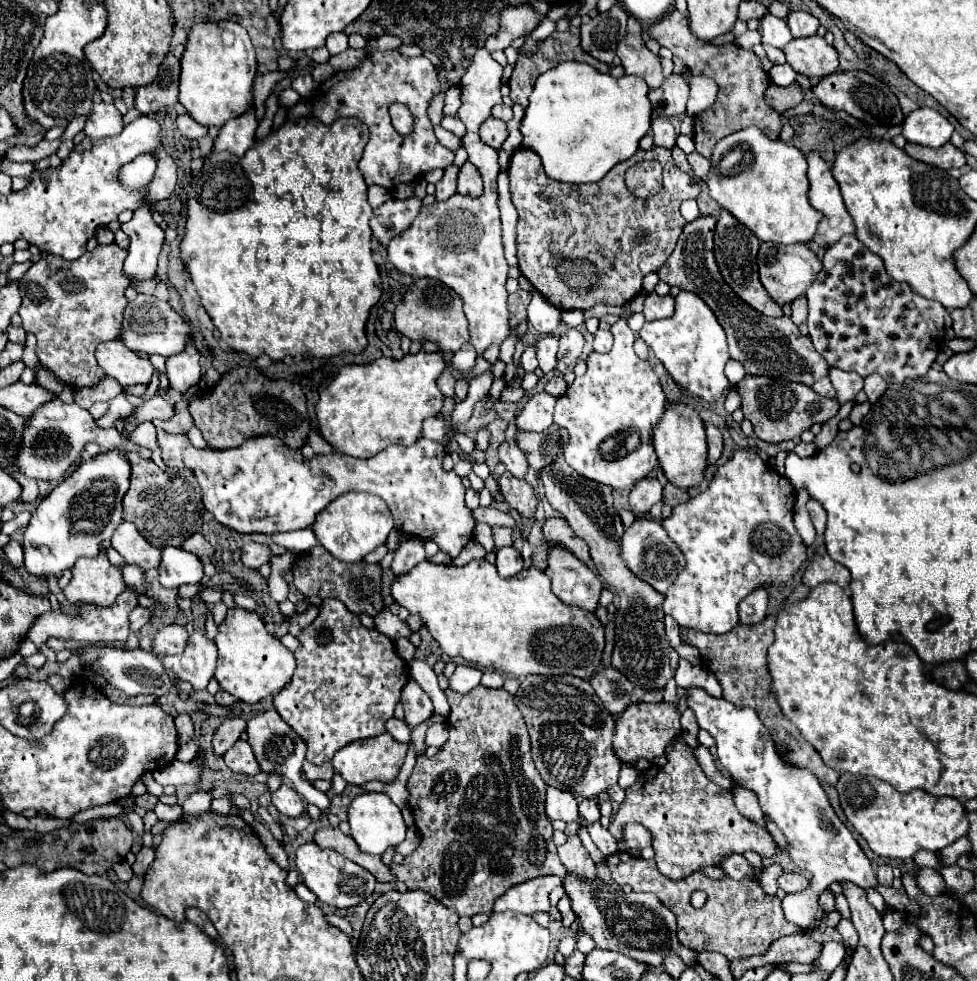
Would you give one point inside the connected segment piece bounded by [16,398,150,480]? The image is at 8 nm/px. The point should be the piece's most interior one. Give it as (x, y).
(52, 442)

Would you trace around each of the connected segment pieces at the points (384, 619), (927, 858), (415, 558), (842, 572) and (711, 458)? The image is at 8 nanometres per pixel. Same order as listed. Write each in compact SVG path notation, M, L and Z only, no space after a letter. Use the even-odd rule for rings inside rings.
M384 608L378 616L374 616L374 626L378 632L386 634L390 640L408 638L412 634L410 626L406 622L402 622L396 614L392 614L388 608Z
M920 850L918 854L914 854L914 862L918 868L938 868L936 854L928 852L928 850Z
M410 538L408 542L404 542L404 544L398 548L396 558L394 558L394 562L392 562L392 572L394 572L396 576L404 576L404 574L408 574L416 564L420 564L424 558L426 558L424 540Z
M818 546L814 552L814 560L808 564L804 576L802 576L802 584L814 588L822 582L836 582L842 588L848 588L850 584L850 572L840 566L838 562L834 562L824 546Z
M706 424L708 436L708 464L714 464L722 454L722 434L714 424Z

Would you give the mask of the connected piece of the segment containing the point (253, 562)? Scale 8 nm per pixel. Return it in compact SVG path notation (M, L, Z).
M250 542L250 544L244 544L242 546L242 554L240 554L240 560L244 566L248 568L260 568L262 564L268 564L272 552L266 544L256 544L256 542Z

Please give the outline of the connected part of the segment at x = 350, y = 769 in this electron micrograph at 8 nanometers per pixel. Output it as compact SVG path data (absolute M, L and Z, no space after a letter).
M388 732L380 734L380 736L374 736L374 738L366 738L366 740L360 740L360 742L350 742L348 746L340 748L332 762L334 762L334 770L342 774L342 778L348 782L348 784L364 784L364 782L370 782L370 780L380 780L380 782L392 782L402 764L404 764L404 758L406 758L406 752L408 752L408 744L400 744L396 742Z

